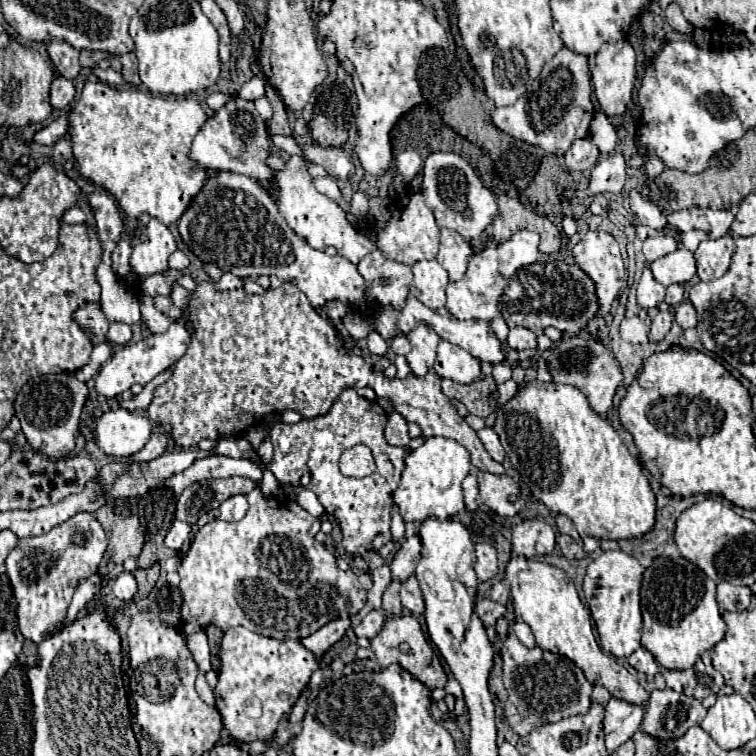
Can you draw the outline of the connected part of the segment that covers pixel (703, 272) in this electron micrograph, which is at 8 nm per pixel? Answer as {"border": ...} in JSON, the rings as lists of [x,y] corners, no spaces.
{"border":[[[730,234],[716,240],[700,242],[698,250],[694,252],[700,280],[706,282],[720,278],[730,268],[732,252],[734,252],[734,238]]]}

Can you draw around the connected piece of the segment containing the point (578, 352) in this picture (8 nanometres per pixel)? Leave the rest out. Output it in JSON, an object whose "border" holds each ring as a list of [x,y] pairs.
{"border":[[[564,336],[558,344],[552,346],[552,350],[544,352],[544,358],[554,376],[554,382],[580,388],[594,412],[604,414],[612,406],[616,388],[622,384],[622,370],[606,346],[586,336]]]}

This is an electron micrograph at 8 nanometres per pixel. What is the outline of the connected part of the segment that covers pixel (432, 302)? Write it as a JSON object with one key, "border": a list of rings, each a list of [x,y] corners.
{"border":[[[432,260],[432,262],[418,262],[418,264],[412,266],[412,272],[414,272],[414,280],[410,282],[410,294],[416,296],[418,300],[422,300],[432,310],[442,308],[444,302],[446,302],[446,294],[444,292],[446,292],[446,284],[448,284],[448,272],[442,270],[442,266],[438,270],[438,262],[436,260]]]}

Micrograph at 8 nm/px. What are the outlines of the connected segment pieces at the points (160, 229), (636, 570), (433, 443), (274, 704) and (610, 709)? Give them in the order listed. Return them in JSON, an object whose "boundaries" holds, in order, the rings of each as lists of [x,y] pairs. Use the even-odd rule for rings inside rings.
{"boundaries":[[[[152,218],[146,226],[146,240],[134,246],[130,264],[140,280],[168,270],[168,256],[176,250],[176,240],[166,224]]],[[[608,550],[588,564],[584,576],[584,596],[600,634],[600,646],[614,658],[628,658],[640,648],[642,614],[640,614],[640,582],[642,564],[624,550]]],[[[444,436],[426,438],[426,442],[406,456],[402,470],[402,480],[394,492],[394,502],[406,522],[422,522],[428,516],[450,518],[464,510],[462,480],[470,474],[470,452],[456,440],[446,440]]],[[[236,626],[226,630],[222,636],[220,660],[222,660],[222,666],[218,670],[218,684],[214,688],[214,696],[216,696],[216,708],[222,716],[224,726],[228,728],[232,738],[238,742],[250,744],[250,742],[262,740],[266,746],[272,746],[278,722],[282,718],[286,720],[290,718],[292,706],[296,704],[300,692],[308,686],[312,672],[320,668],[320,658],[314,656],[314,652],[310,652],[308,648],[304,648],[300,640],[274,640],[274,638],[266,638],[262,634],[250,632],[242,626]]],[[[610,698],[610,702],[606,704],[606,720],[604,720],[608,754],[612,754],[620,744],[630,740],[640,730],[644,710],[646,706]]]]}

